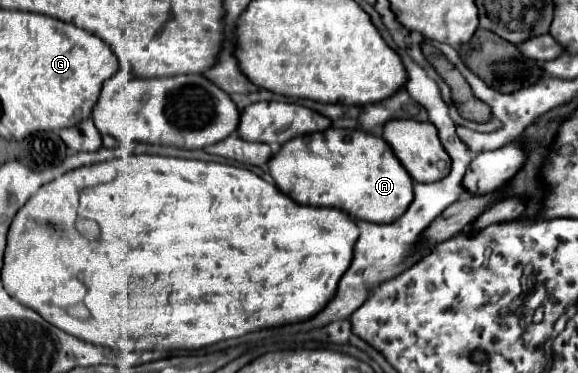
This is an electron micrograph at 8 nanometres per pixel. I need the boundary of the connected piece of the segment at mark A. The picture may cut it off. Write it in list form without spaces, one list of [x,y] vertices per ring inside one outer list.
[[[327,128],[319,134],[291,138],[269,162],[269,172],[283,194],[309,206],[335,206],[351,218],[393,222],[413,198],[413,178],[393,154],[391,146],[371,132]]]

